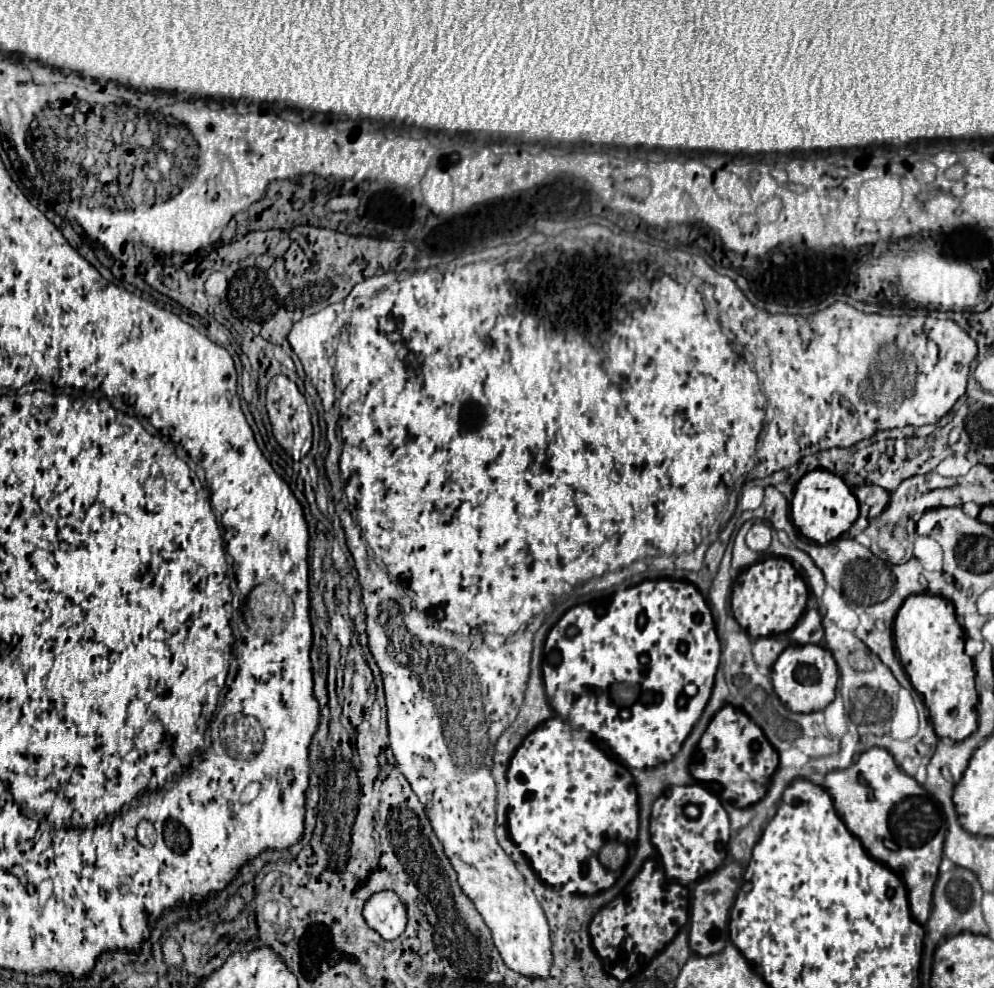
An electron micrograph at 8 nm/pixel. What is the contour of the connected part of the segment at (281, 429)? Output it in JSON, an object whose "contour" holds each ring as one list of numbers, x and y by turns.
{"contour":[[283,374,273,376,269,386,267,386,267,412,269,412,271,426,273,426,273,436,285,448,285,452,293,454,293,452,299,450,299,456,305,456,305,450,311,448,311,414,309,414,309,406,305,402,305,396,299,392,297,384,291,382]]}

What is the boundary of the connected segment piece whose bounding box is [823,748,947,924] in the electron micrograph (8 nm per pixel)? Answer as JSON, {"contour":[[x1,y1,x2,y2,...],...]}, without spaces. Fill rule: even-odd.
{"contour":[[871,748,863,752,853,766,829,772,823,786,831,794,835,810,841,814,847,828,861,840,865,850,899,874,907,886,915,920,925,924,931,912,931,894,939,876,947,832,941,804,923,786,919,786,915,778,899,770,885,748],[859,776,863,776,865,784,859,782],[869,794,873,794,873,800]]}

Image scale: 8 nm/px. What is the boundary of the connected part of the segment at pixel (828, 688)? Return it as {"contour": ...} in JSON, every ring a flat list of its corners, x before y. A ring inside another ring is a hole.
{"contour":[[791,644,781,652,777,662,773,664,773,688,781,702,789,706,793,712,817,712,823,710,829,702,835,698,837,690,837,664,833,660,833,654,829,654,827,648,817,644]]}

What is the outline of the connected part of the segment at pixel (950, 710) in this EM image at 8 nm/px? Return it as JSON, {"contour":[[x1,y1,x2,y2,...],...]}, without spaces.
{"contour":[[909,596,895,618,895,646,913,688,929,708,935,732,951,740,965,740,977,730,977,690,973,660,965,654,965,632,955,618,953,602,943,596]]}

